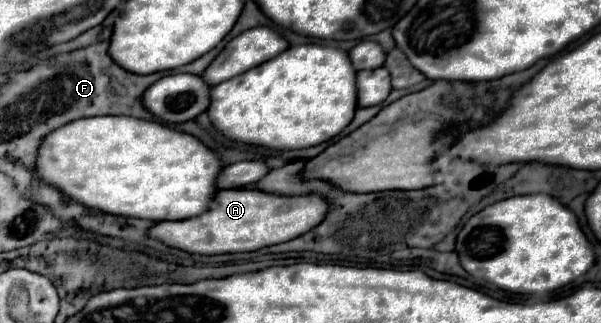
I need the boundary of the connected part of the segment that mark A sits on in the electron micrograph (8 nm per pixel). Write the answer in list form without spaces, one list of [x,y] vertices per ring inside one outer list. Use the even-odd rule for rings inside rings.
[[[236,188],[216,192],[210,208],[194,218],[178,222],[156,222],[148,236],[160,240],[170,248],[190,254],[226,254],[226,252],[254,252],[264,246],[288,242],[314,228],[326,216],[328,206],[320,196],[274,196],[260,190]]]

